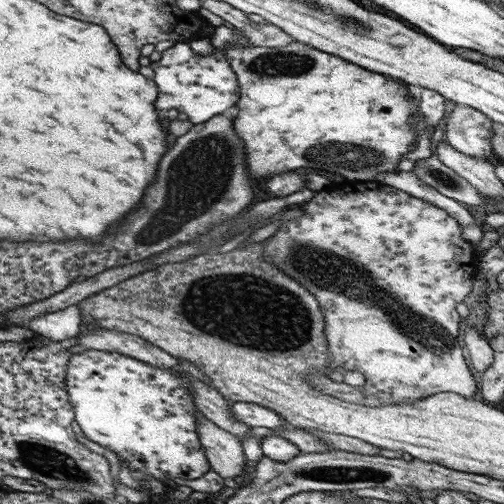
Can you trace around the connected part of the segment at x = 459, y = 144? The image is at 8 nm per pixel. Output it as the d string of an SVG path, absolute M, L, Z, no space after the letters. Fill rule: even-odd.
M455 105L441 129L445 141L464 155L498 163L492 148L492 122L483 112L466 105Z

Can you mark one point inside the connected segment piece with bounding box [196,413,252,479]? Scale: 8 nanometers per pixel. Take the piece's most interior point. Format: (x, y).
(224, 452)

